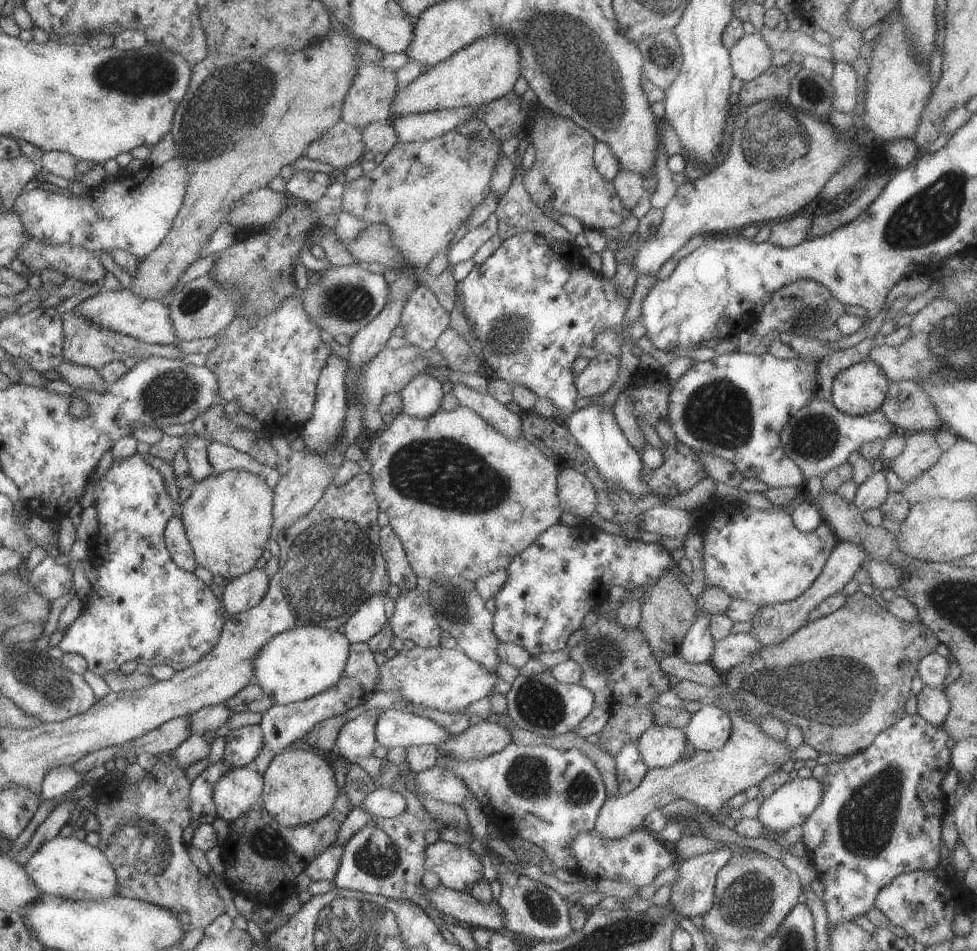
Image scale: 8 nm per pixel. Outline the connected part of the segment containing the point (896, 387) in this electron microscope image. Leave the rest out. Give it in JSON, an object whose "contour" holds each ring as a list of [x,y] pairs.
{"contour":[[[910,380],[890,382],[887,394],[878,408],[897,431],[914,433],[942,429],[941,420],[931,398]]]}

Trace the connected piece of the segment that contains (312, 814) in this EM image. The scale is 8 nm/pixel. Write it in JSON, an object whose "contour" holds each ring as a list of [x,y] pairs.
{"contour":[[[301,744],[283,750],[269,762],[262,775],[262,807],[281,826],[298,827],[323,818],[340,791],[326,755]]]}

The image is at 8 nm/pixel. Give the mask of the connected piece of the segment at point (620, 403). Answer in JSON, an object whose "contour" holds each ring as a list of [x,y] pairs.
{"contour":[[[625,388],[620,390],[617,398],[612,406],[614,418],[627,439],[627,442],[637,451],[644,450],[647,445],[639,426],[636,423],[636,416],[633,410],[633,402],[629,398],[629,394],[625,392]]]}

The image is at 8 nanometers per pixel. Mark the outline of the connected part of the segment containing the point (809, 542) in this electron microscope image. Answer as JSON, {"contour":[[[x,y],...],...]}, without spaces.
{"contour":[[[732,501],[729,505],[720,504],[717,514],[709,514],[703,520],[700,537],[705,584],[720,588],[731,600],[741,599],[757,608],[789,602],[803,594],[821,574],[827,557],[839,541],[824,521],[811,532],[799,532],[791,516],[781,509],[755,509]]]}

